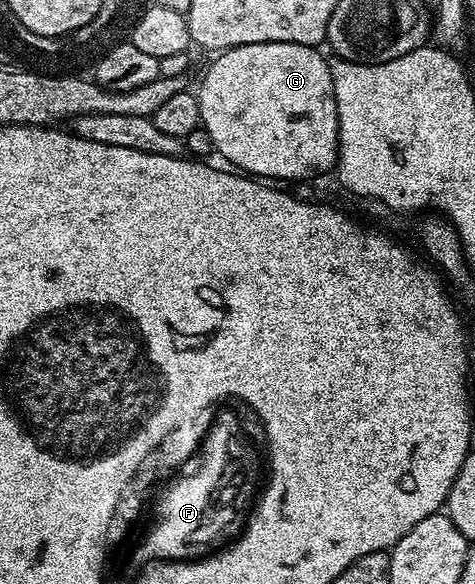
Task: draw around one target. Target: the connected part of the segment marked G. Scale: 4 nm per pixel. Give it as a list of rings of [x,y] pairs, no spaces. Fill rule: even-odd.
[[[257,43],[256,45],[240,45],[223,51],[218,59],[206,71],[202,84],[196,87],[198,104],[200,105],[200,126],[206,130],[208,137],[212,137],[215,152],[227,159],[231,168],[257,177],[262,181],[278,181],[274,179],[310,179],[313,175],[322,175],[325,171],[333,172],[338,162],[338,110],[334,96],[334,82],[330,72],[330,63],[321,55],[318,47],[305,47],[295,43]]]

